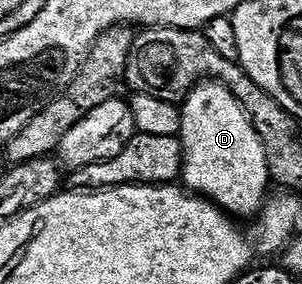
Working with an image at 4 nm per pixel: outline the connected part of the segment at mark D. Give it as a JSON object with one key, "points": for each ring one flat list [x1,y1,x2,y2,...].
{"points":[[204,82,182,101,181,111,182,183,232,217,258,217,268,199,267,184,272,183,272,178,265,146,239,99,224,84]]}

